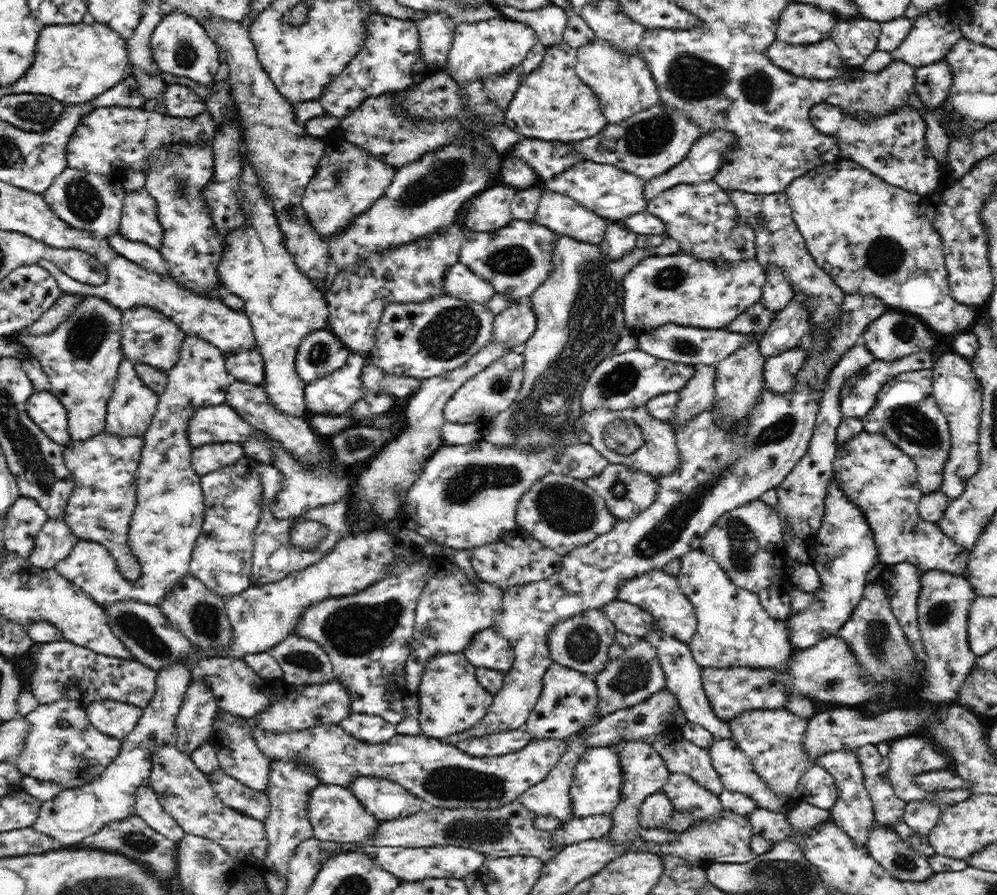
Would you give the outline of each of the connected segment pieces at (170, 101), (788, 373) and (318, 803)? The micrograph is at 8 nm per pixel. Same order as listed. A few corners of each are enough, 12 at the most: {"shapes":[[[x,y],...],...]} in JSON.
{"shapes":[[[166,84],[160,112],[192,118],[205,110],[205,100],[190,87]],[[796,345],[765,361],[765,386],[787,393],[807,352]],[[321,784],[308,816],[321,842],[362,844],[379,820],[354,791]]]}

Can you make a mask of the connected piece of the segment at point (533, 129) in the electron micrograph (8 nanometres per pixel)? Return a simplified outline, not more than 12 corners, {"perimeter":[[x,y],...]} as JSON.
{"perimeter":[[547,47],[504,122],[525,138],[578,142],[608,124],[576,74],[577,48]]}

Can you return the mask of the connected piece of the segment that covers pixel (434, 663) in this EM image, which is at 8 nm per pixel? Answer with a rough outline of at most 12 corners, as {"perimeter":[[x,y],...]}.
{"perimeter":[[464,652],[432,656],[416,695],[420,729],[472,729],[493,695]]}

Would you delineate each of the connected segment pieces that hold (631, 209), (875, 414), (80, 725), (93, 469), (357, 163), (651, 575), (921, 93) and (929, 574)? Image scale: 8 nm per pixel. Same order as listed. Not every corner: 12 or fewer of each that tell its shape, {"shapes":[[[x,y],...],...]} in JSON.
{"shapes":[[[583,159],[546,189],[614,222],[647,210],[645,181]],[[930,369],[906,371],[861,419],[940,491],[952,441]],[[38,704],[17,754],[23,777],[96,781],[123,747],[83,704]],[[106,428],[63,446],[65,521],[129,581],[143,436]],[[339,130],[301,198],[324,240],[348,228],[395,167]],[[650,569],[622,581],[616,598],[652,613],[689,644],[694,605],[678,576]],[[942,59],[917,68],[913,88],[928,109],[948,101],[953,74]],[[922,571],[919,701],[955,702],[976,655],[964,575]]]}

